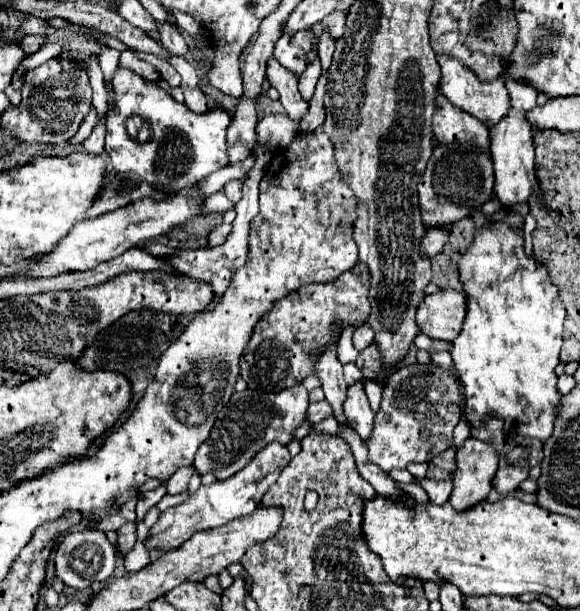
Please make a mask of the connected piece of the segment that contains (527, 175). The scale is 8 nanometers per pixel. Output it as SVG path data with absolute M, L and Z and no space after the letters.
M505 78L505 86L511 98L511 110L501 118L501 122L489 130L491 134L491 156L495 164L495 196L497 200L509 208L519 202L527 202L533 192L537 192L535 180L535 152L533 152L533 132L525 118L527 110L537 104L537 90L529 86L529 82L517 82L517 78Z

